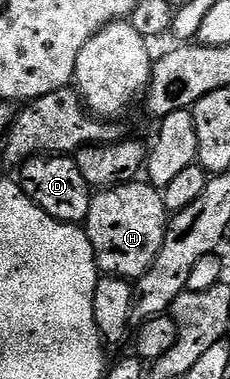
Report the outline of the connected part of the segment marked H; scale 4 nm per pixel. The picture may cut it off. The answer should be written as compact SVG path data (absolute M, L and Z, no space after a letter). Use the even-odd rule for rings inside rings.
M147 182L120 184L117 188L97 191L90 202L86 231L94 246L96 264L101 273L139 281L150 266L154 266L158 250L162 250L169 219L163 195Z

